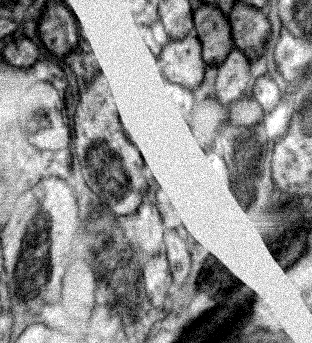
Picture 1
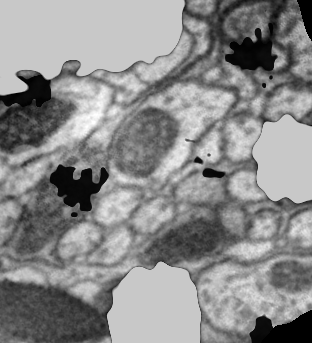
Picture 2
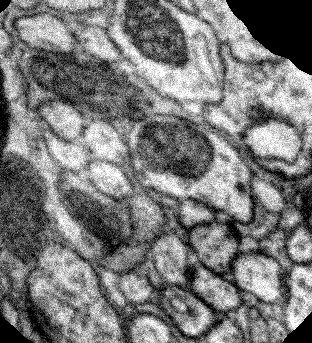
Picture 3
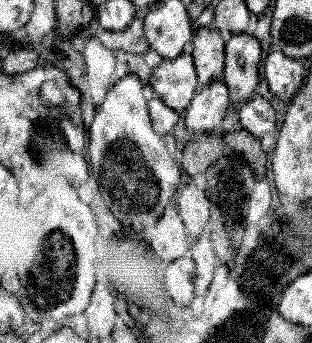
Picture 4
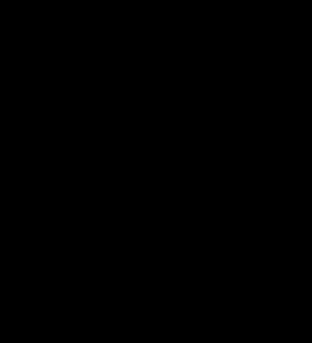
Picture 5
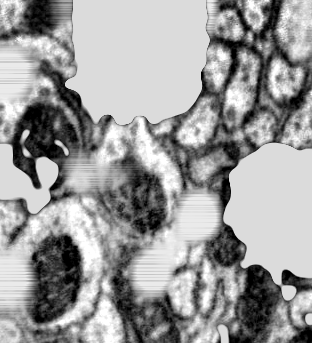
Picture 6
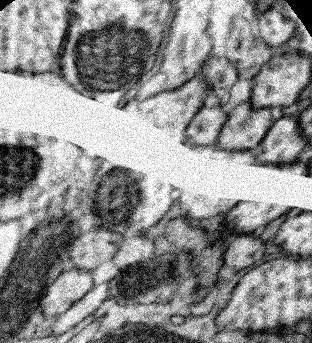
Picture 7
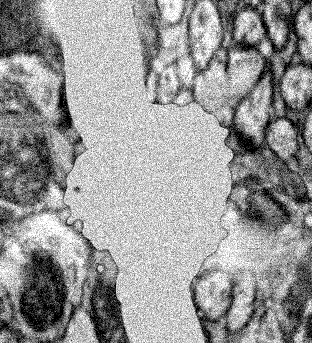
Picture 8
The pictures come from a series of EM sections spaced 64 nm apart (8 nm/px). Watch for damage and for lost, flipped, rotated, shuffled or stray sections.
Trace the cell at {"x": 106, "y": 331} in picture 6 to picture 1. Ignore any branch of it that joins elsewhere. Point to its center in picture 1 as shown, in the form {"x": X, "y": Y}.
{"x": 78, "y": 285}

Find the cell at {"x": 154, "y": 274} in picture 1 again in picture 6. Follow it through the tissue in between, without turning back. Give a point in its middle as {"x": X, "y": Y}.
{"x": 182, "y": 287}

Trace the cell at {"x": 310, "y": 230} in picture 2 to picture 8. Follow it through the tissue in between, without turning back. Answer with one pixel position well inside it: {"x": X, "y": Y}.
{"x": 301, "y": 84}

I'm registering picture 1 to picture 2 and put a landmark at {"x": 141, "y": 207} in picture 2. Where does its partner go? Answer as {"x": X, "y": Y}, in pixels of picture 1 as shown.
{"x": 160, "y": 215}

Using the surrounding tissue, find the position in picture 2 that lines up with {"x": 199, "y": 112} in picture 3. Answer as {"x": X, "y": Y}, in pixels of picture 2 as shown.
{"x": 114, "y": 112}

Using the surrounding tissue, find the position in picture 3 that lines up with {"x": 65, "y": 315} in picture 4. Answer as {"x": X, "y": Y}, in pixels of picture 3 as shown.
{"x": 109, "y": 8}

